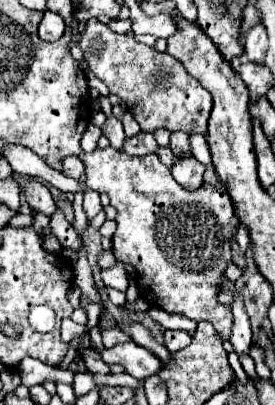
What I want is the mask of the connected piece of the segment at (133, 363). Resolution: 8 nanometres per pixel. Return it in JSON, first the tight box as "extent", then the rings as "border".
{"extent":[99,341,161,379],"border":[[[133,341],[119,343],[111,349],[101,349],[99,355],[107,365],[115,363],[123,365],[125,371],[135,379],[147,379],[151,375],[157,375],[161,369],[159,357],[155,357],[151,351],[143,349],[141,345],[135,345]]]}

